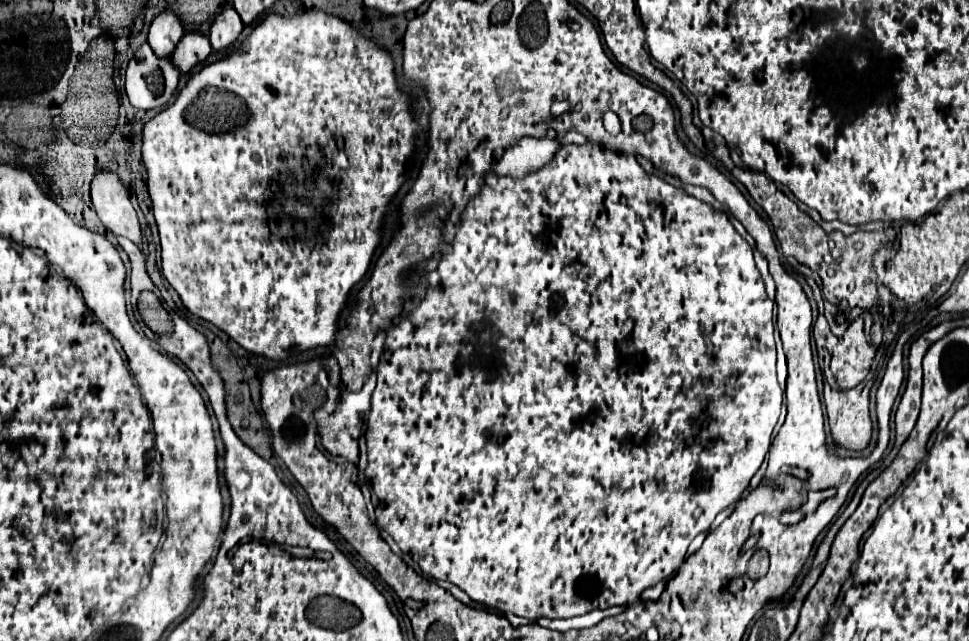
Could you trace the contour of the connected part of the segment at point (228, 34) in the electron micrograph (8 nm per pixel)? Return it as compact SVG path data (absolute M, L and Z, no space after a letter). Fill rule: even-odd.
M224 9L220 15L216 15L212 27L210 27L210 43L212 49L224 49L236 41L240 31L244 29L244 23L236 9Z

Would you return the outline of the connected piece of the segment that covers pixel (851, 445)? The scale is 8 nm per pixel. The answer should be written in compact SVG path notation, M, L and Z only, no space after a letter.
M871 381L862 391L836 389L824 385L824 403L830 419L830 433L836 447L846 451L864 451L870 445L872 421L870 421Z

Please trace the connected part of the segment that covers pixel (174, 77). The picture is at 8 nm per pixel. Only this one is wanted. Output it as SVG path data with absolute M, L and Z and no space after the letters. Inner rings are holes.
M144 43L128 63L126 69L126 95L136 109L156 109L170 101L174 91L178 89L180 71L172 63L172 57L158 57L148 43Z

